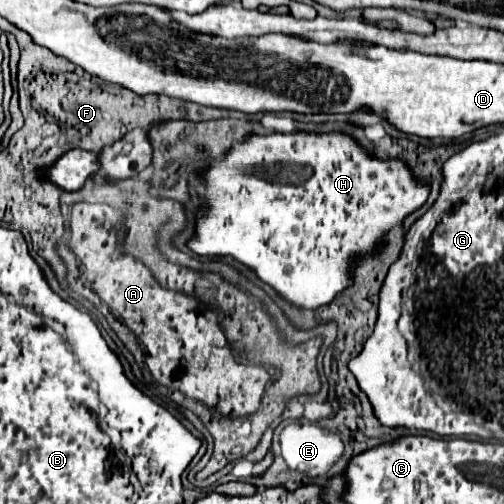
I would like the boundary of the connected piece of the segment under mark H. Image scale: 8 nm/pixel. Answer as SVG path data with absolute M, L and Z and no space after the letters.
M293 132L293 134L269 134L269 136L247 136L241 144L237 144L237 146L233 146L233 152L229 152L227 154L227 158L225 160L219 160L219 162L215 162L215 166L217 166L217 174L213 176L213 178L189 178L191 174L187 174L187 182L189 190L193 192L197 192L197 195L201 199L200 210L196 214L196 227L194 236L187 242L187 246L190 250L193 250L193 253L200 256L233 256L235 260L239 260L241 264L245 264L245 266L249 266L249 268L253 268L255 272L257 272L257 276L263 280L263 282L267 282L267 284L271 284L285 300L289 300L289 302L293 302L295 306L299 306L299 308L319 308L319 306L323 306L323 304L329 304L333 298L335 298L335 294L339 294L343 288L347 288L347 286L351 286L351 270L357 266L357 262L365 256L365 254L371 254L373 252L373 246L375 244L379 244L381 242L381 238L385 238L387 236L387 232L397 224L397 222L401 222L407 214L411 214L411 212L415 212L417 208L421 208L423 204L425 204L425 200L427 200L427 196L429 196L429 186L423 186L423 184L419 184L415 178L413 178L413 174L411 174L411 170L407 168L407 164L405 162L401 162L401 160L377 160L377 158L373 158L373 156L369 156L351 136L347 136L347 134L303 134L303 132Z

